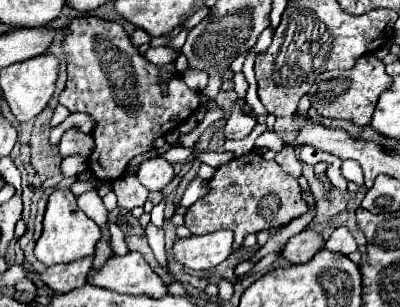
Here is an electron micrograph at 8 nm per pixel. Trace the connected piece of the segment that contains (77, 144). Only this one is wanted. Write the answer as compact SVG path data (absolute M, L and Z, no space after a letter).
M69 128L59 140L59 156L61 158L75 156L75 154L89 158L91 152L93 152L93 136L85 134L77 128Z

